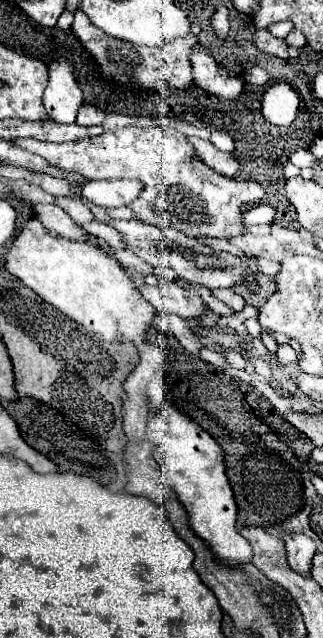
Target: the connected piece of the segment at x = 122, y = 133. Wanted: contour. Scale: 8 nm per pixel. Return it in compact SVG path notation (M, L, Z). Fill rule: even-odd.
M116 127L104 131L98 137L72 141L72 143L46 143L36 139L16 139L16 147L22 147L34 155L40 155L50 165L64 171L82 175L88 181L94 179L136 179L142 183L142 193L128 207L140 221L154 223L158 227L174 227L188 237L206 235L228 239L242 233L242 207L258 205L266 195L266 189L258 181L236 181L224 177L202 163L192 145L180 131L170 127ZM156 155L168 155L168 171L158 171L154 165Z

